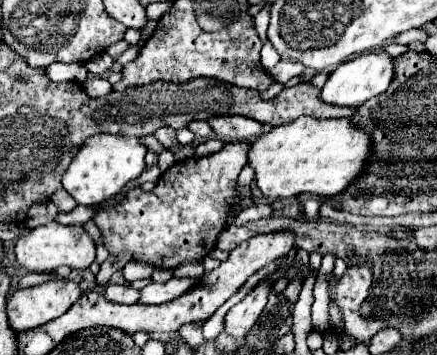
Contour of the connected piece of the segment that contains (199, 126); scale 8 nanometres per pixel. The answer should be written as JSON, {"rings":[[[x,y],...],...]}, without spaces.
{"rings":[[[190,121],[188,129],[196,135],[196,137],[208,137],[212,135],[212,127],[206,121]]]}

